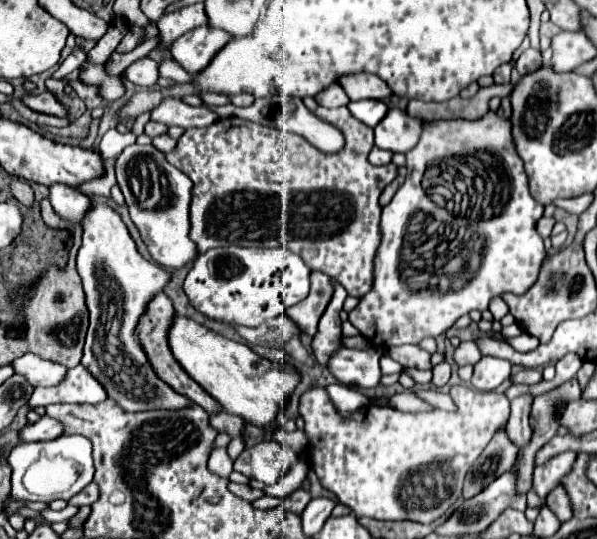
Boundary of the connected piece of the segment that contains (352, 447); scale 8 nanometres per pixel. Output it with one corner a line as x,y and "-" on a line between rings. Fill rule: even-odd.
462,383
450,389
450,397
456,403
456,411
430,409
404,413
394,407
368,405
352,413
350,419
340,419
324,389
306,391
300,399
300,415
306,421
304,429
310,437
310,461
322,487
332,491
356,517
388,521
410,519
418,523
432,523
442,517
462,495
462,483
468,469
482,455
494,433
504,429
510,419
510,399
504,393
482,393
-
430,463
450,463
450,469
454,471
452,497
444,499
434,509
410,513
402,507
399,497
402,479
406,479
410,471
422,471
422,467
428,467

